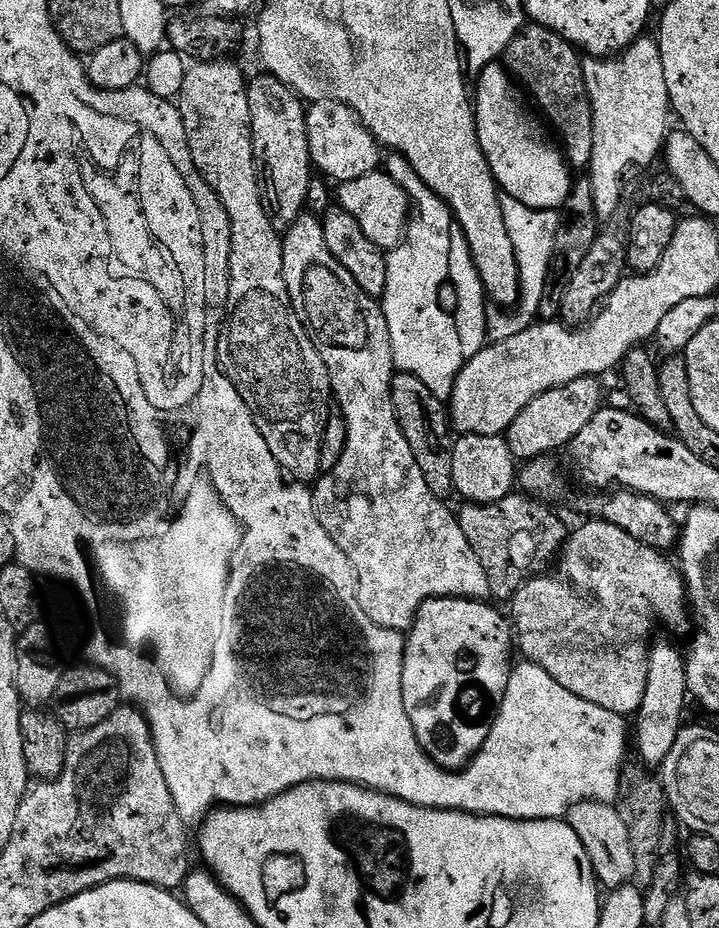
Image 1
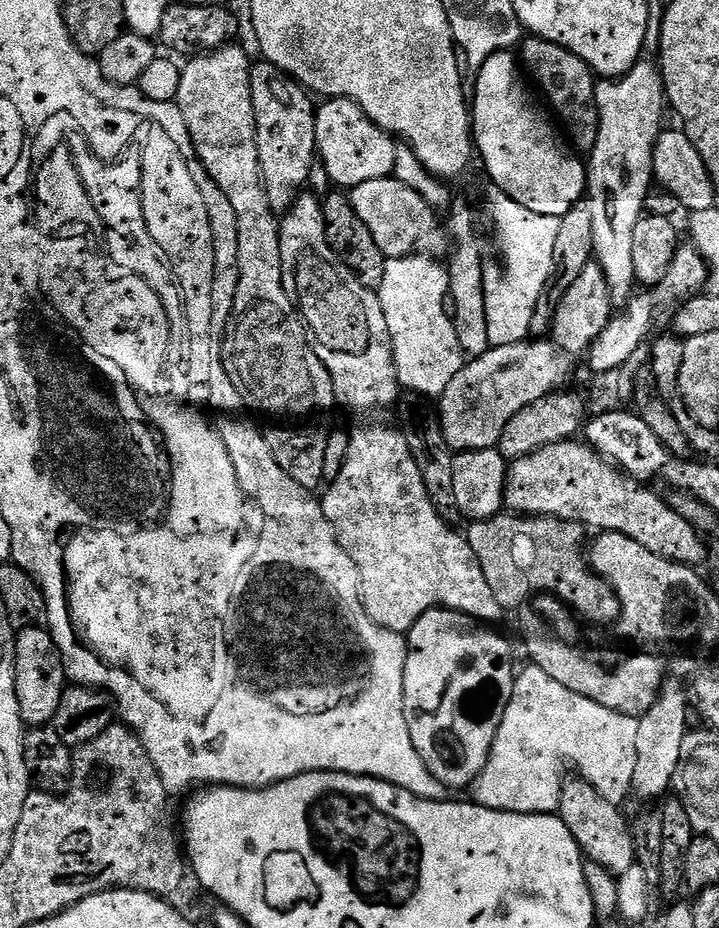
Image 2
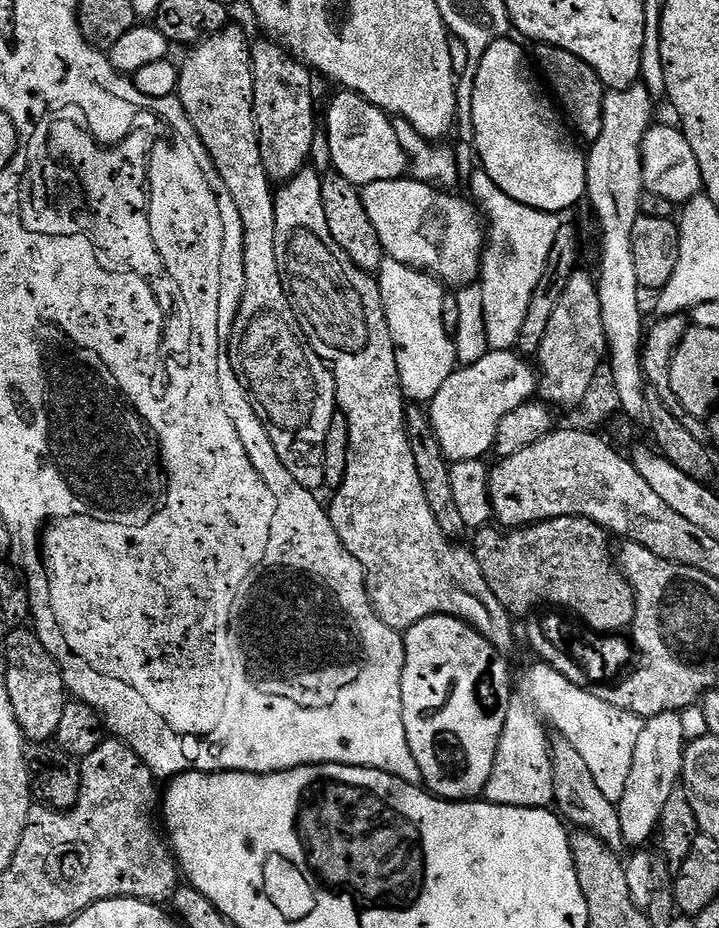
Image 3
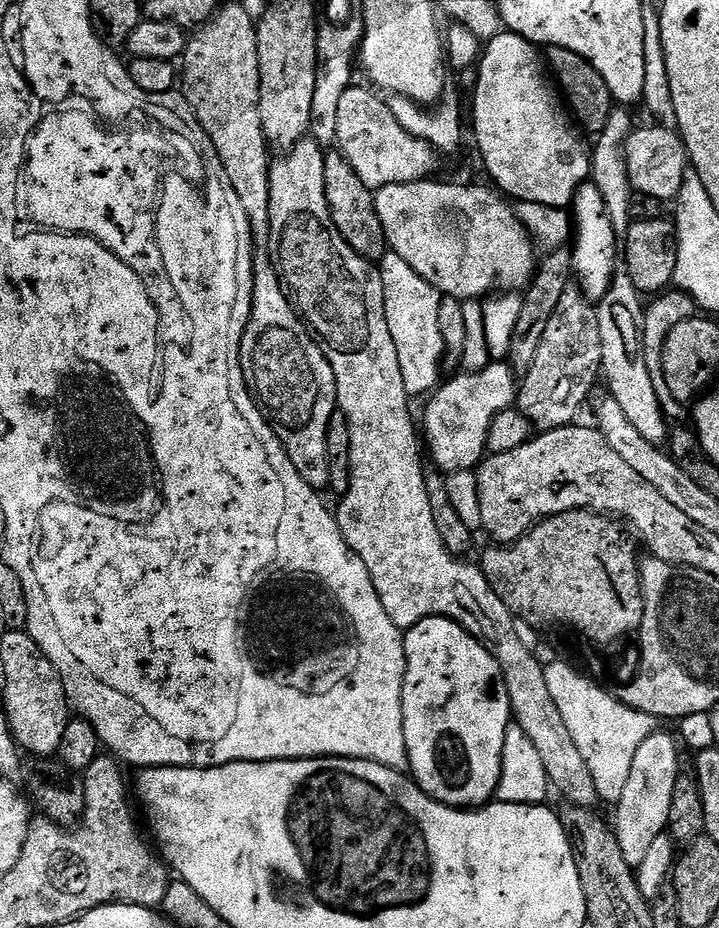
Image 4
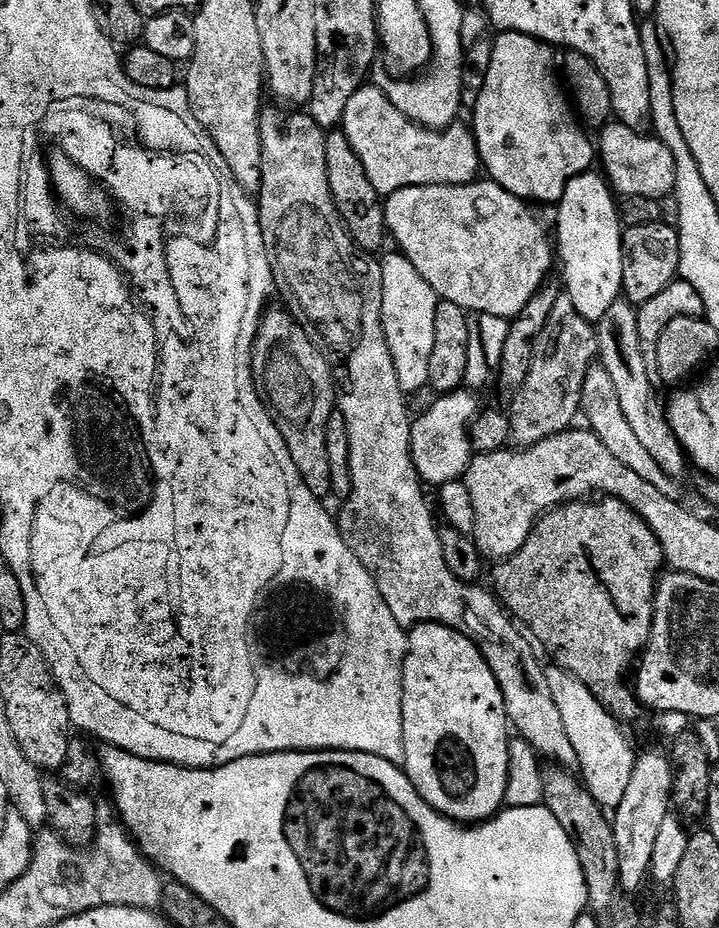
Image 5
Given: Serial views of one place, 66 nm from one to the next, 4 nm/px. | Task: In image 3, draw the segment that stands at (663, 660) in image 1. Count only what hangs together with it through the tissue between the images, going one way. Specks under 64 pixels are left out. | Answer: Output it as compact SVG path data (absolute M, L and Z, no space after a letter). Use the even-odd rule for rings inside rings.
M663 712L644 720L642 734L638 734L638 746L634 746L634 762L630 766L630 778L626 778L626 790L619 802L620 821L625 845L644 846L657 835L662 810L670 794L678 789L678 781L684 774L684 719L679 712Z

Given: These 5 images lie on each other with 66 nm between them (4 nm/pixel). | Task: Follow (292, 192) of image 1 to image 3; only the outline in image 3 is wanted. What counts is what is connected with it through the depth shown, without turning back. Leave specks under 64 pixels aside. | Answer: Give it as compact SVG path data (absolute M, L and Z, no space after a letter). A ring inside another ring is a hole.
M263 38L251 45L252 77L254 78L254 102L256 133L260 139L262 166L273 182L294 178L309 163L314 134L318 129L318 112L312 101L313 73L300 63L286 48L272 38Z

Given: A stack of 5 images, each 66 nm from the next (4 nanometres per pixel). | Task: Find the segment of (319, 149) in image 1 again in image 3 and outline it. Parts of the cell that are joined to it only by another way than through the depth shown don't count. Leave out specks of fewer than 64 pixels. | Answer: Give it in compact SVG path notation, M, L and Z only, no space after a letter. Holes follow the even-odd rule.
M337 91L337 96L328 104L328 113L323 113L322 124L326 129L330 142L330 158L332 168L346 182L363 186L370 182L390 182L399 180L409 171L408 156L402 150L402 142L398 142L398 134L392 125L393 117L378 106L374 106L366 98L356 92Z

